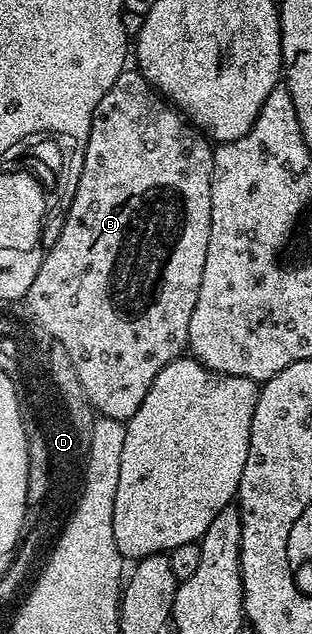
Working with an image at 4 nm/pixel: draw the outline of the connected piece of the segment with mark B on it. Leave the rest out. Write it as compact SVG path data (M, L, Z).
M124 68L123 73L105 91L105 99L97 103L97 111L93 111L93 123L89 127L89 139L85 147L85 155L81 159L77 176L73 181L72 205L68 209L61 235L57 235L57 243L53 243L44 252L43 262L37 271L37 279L33 279L33 287L29 287L25 298L31 317L37 317L51 329L52 333L62 338L64 345L71 351L78 365L79 375L83 379L96 414L117 419L124 423L141 407L141 399L153 387L153 379L161 375L161 367L173 363L184 356L189 335L189 319L193 319L193 307L197 307L197 291L201 291L201 271L205 271L205 251L209 251L209 231L211 230L211 176L215 155L210 140L200 130L192 127L160 94L152 89L143 74L134 68Z

